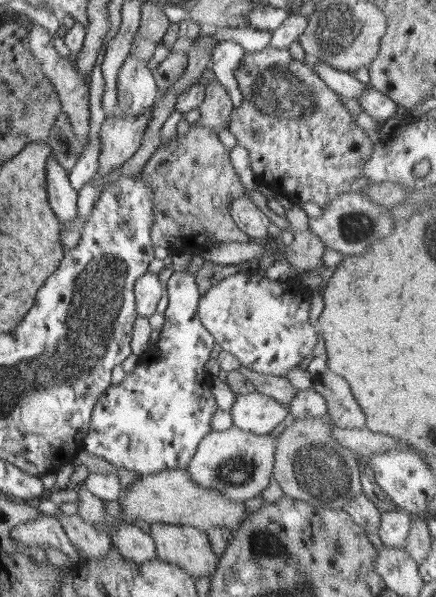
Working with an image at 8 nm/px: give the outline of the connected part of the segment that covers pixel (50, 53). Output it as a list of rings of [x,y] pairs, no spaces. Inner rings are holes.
[[[25,16],[21,18],[24,23],[27,23],[27,27],[29,28],[29,48],[31,48],[31,52],[33,52],[34,58],[38,61],[38,66],[43,71],[43,74],[54,86],[61,103],[61,110],[69,115],[71,125],[73,125],[73,132],[84,146],[87,142],[87,133],[89,133],[90,123],[89,117],[91,117],[89,110],[90,88],[85,83],[84,79],[71,67],[70,61],[65,60],[55,49],[47,29]]]

